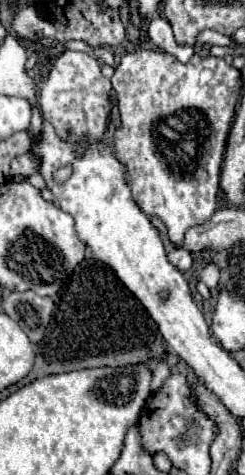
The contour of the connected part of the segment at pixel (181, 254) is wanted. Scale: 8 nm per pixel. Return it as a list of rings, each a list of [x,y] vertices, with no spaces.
[[[173,249],[167,257],[181,271],[189,271],[189,267],[193,265],[193,257],[191,257],[191,253],[187,249]]]

